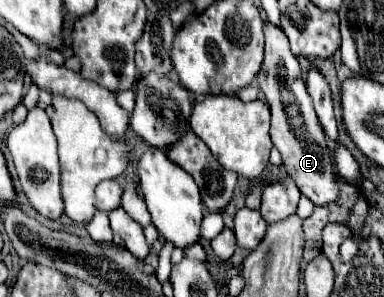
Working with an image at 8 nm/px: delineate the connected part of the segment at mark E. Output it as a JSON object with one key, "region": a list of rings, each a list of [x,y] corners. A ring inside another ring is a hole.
{"region":[[[265,23],[265,61],[257,75],[257,83],[271,107],[271,141],[283,157],[287,175],[315,205],[337,203],[341,189],[333,169],[331,149],[327,147],[327,139],[307,93],[301,65],[291,53],[285,33],[271,23]]]}

